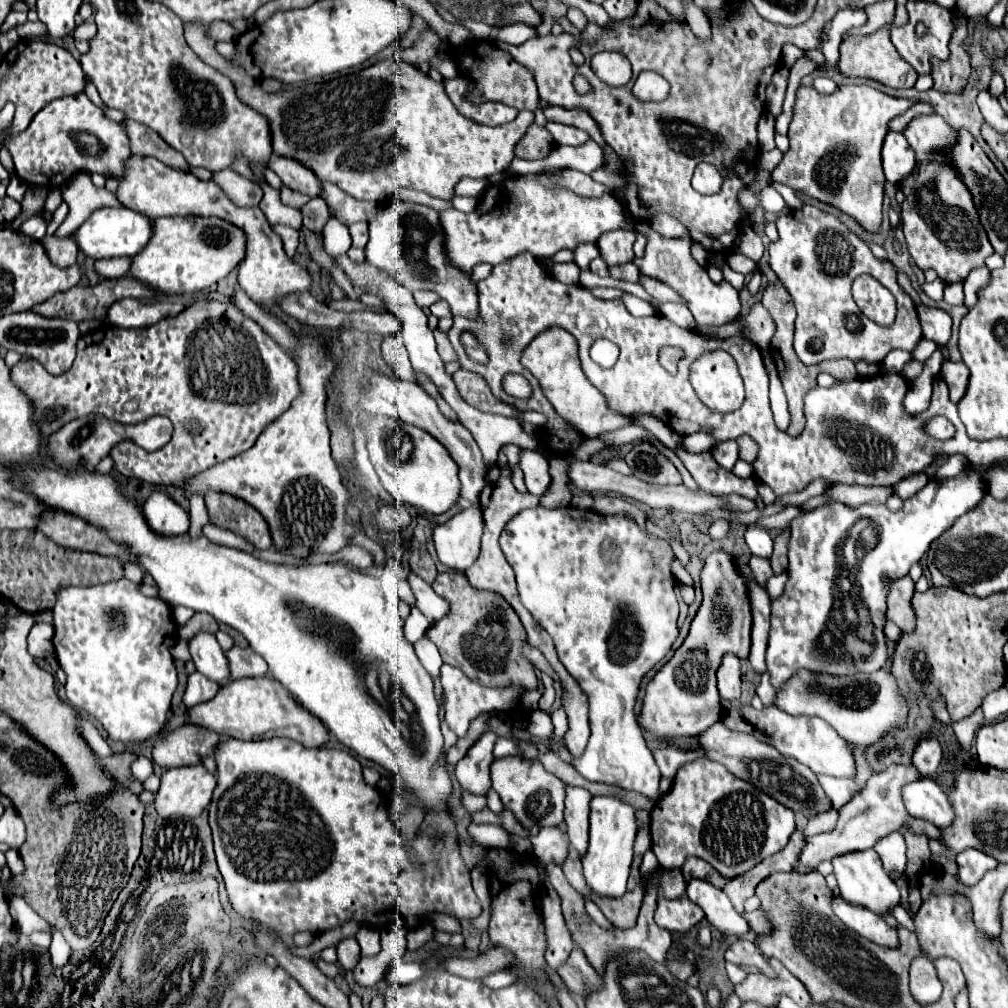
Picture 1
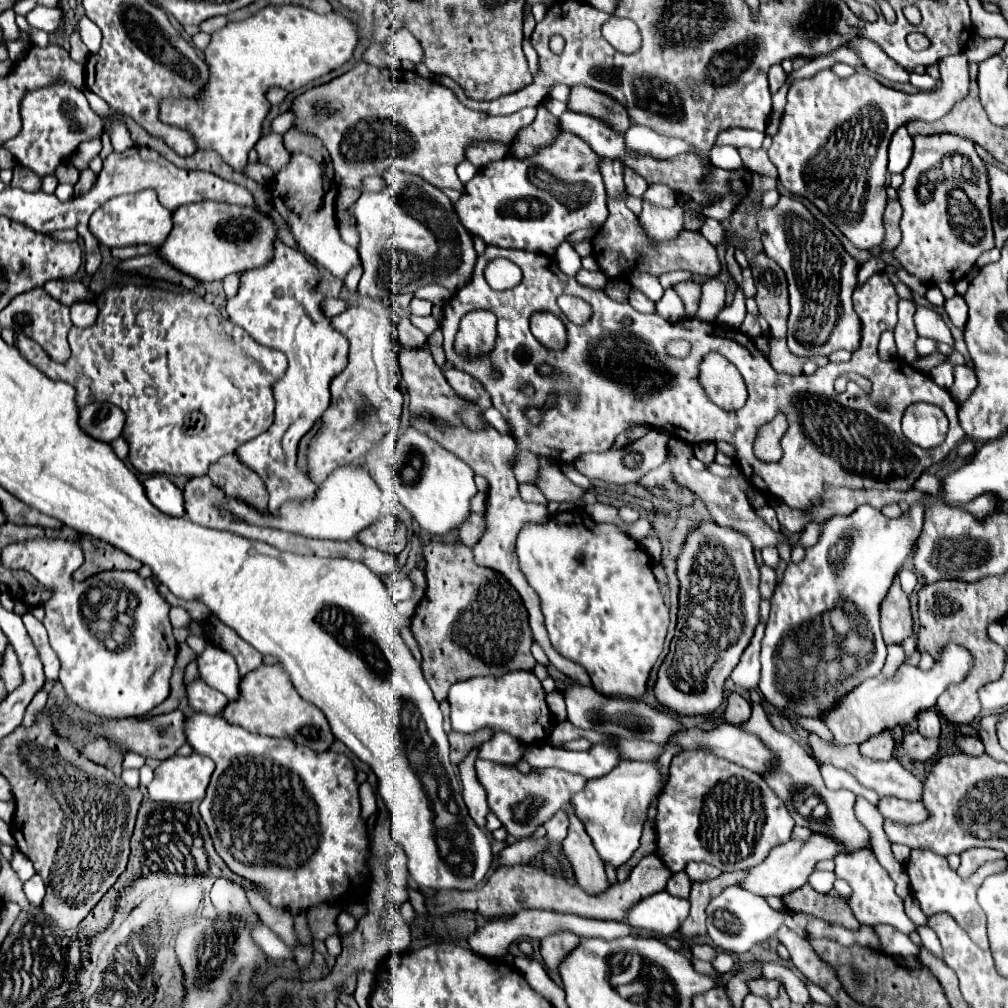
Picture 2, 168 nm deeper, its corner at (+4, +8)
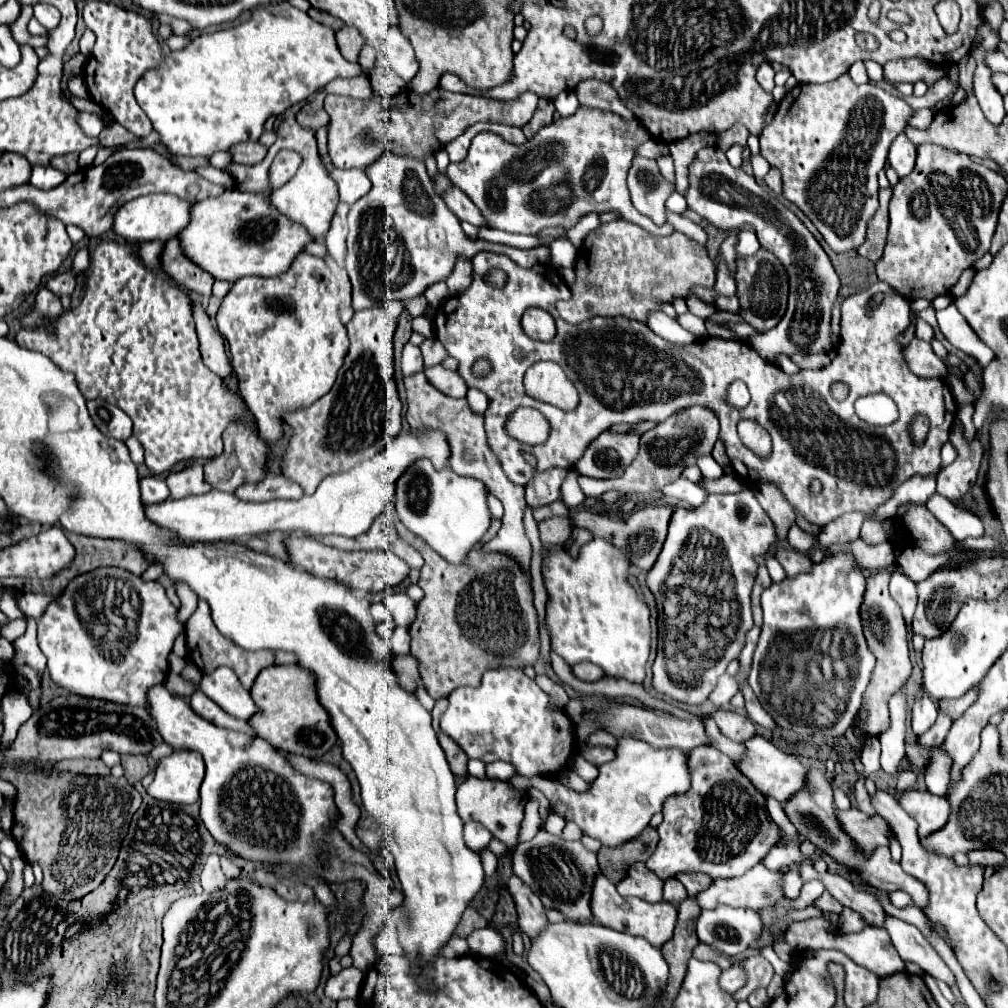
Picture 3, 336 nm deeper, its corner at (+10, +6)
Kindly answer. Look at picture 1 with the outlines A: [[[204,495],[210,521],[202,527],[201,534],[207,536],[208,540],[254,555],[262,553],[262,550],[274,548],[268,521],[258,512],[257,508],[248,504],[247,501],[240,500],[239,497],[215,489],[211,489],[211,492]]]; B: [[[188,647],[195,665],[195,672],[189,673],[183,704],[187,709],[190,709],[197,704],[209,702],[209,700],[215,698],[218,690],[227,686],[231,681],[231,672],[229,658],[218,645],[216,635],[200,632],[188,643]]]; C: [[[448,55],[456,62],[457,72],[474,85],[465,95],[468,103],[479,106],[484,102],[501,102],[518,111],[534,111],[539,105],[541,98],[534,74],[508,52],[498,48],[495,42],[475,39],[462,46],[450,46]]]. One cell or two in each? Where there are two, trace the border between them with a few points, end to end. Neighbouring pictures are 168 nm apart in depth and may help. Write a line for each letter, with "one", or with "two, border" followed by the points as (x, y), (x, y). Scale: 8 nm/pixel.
A: two, border (209, 522), (222, 528), (230, 529), (244, 537), (259, 552)
B: two, border (195, 671), (197, 670), (212, 682), (218, 683), (221, 686)
C: one

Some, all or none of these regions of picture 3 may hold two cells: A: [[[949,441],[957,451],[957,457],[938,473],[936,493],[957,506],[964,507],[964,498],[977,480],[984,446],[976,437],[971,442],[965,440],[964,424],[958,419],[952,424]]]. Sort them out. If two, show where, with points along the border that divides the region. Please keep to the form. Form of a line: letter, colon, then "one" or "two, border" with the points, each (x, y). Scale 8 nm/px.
A: one

